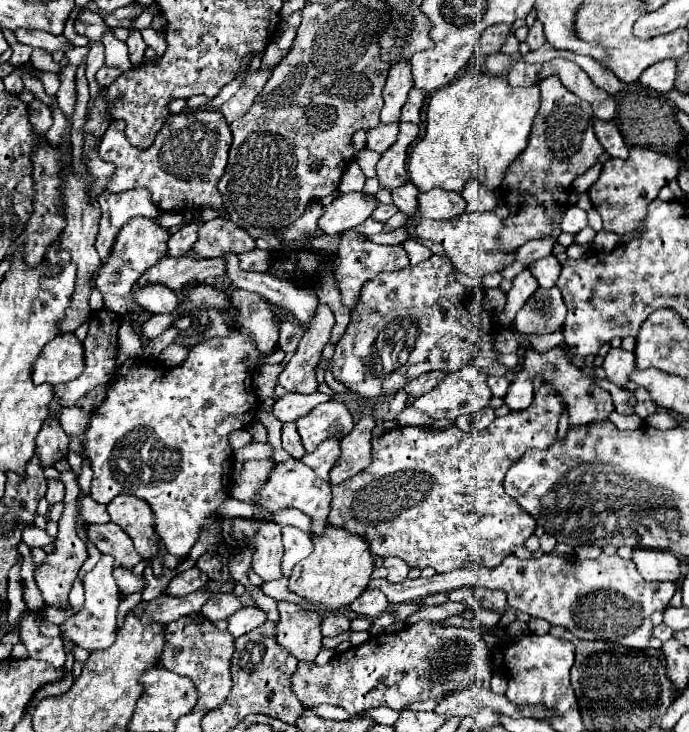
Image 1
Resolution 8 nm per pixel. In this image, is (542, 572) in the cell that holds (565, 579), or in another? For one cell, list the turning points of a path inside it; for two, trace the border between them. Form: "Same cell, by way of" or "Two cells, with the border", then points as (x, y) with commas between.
Same cell, by way of (553, 584)

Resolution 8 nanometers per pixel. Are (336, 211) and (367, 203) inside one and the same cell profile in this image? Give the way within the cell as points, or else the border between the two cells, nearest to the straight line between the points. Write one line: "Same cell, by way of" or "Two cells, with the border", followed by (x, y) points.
Same cell, by way of (351, 206)

